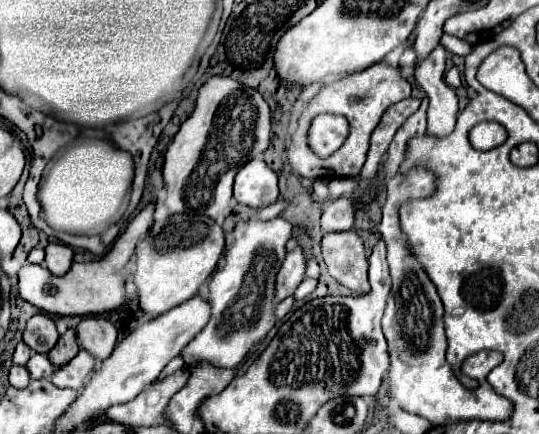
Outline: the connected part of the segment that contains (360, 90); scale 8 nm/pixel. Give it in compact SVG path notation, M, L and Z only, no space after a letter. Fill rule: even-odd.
M378 62L378 64L370 66L368 70L362 70L358 74L348 74L344 78L338 78L338 80L322 86L320 92L308 102L306 110L298 118L298 130L296 130L292 144L288 148L290 166L304 178L316 178L320 174L334 174L334 176L342 176L342 178L358 176L364 162L366 162L368 142L370 142L370 134L372 134L374 126L378 126L382 114L392 104L396 104L404 98L410 98L411 94L410 82L402 76L402 68L392 66L388 62ZM316 114L342 114L350 120L348 140L344 142L344 146L336 154L332 154L328 158L316 156L308 146L308 128L310 128L310 122Z

